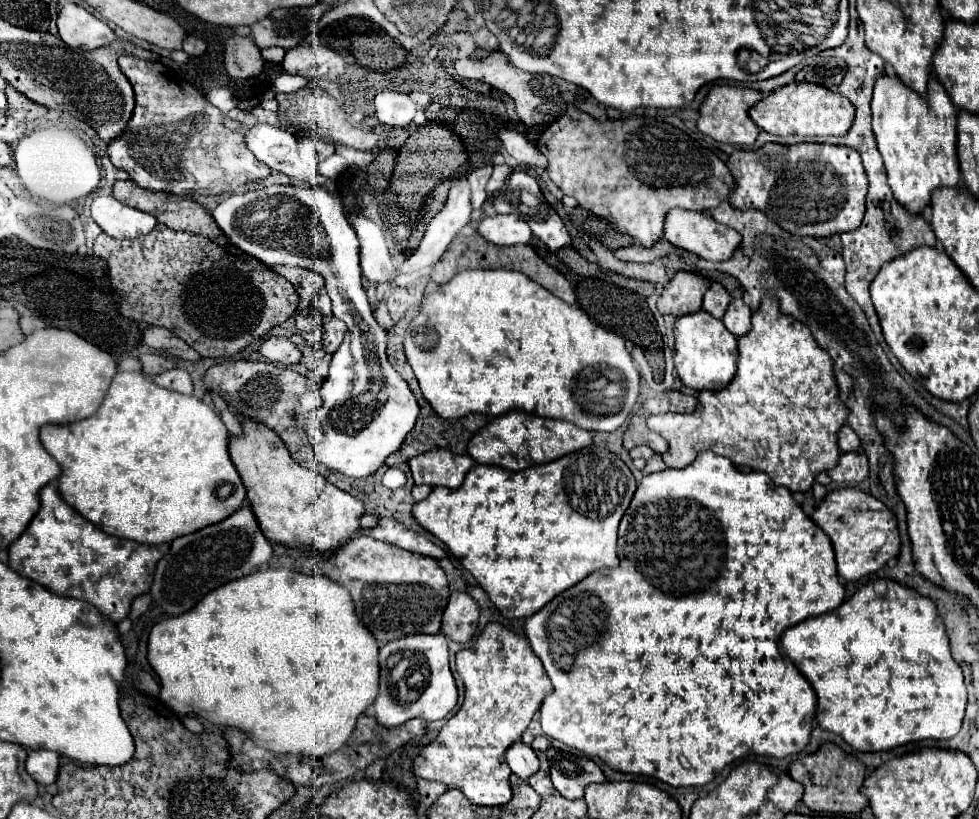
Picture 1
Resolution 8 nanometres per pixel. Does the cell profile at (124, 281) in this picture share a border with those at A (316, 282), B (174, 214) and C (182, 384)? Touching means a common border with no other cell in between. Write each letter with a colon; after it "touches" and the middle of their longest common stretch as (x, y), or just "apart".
A: touches (291, 283)
B: touches (188, 231)
C: apart

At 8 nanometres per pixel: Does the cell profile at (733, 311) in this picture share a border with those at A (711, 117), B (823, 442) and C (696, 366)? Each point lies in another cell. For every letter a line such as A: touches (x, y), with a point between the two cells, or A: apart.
A: apart
B: touches (750, 326)
C: touches (728, 329)

